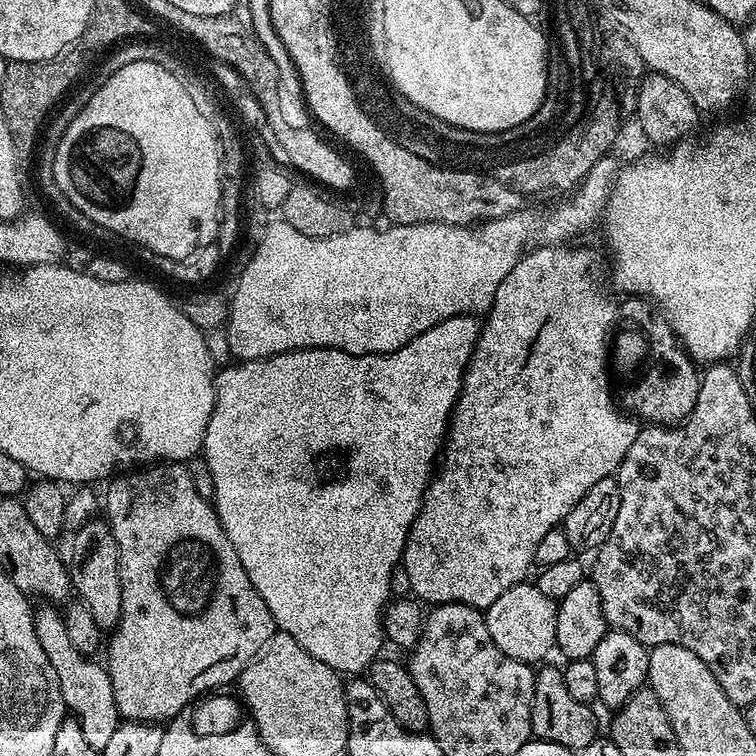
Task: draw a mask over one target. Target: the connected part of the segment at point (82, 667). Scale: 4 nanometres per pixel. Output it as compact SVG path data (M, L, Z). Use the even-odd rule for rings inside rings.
M37 607L32 613L34 634L38 634L38 643L46 658L50 658L50 666L54 666L65 709L70 713L71 719L82 726L86 742L90 742L92 749L99 754L122 722L120 711L114 702L114 688L110 686L108 669L101 661L99 664L99 659L86 657L75 649L70 642L70 634L66 634L66 622L59 607L44 607L48 608Z

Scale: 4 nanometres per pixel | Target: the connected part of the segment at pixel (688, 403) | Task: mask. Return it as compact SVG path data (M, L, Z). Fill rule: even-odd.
M628 298L625 304L622 304L622 316L628 319L633 325L638 326L639 331L644 333L646 341L646 365L648 369L640 376L640 381L636 384L632 396L636 399L635 415L641 421L647 422L652 426L675 426L684 423L691 416L694 410L694 402L698 402L698 390L700 389L701 373L697 365L688 354L688 349L680 343L680 339L672 332L672 326L663 315L655 316L653 305L644 298Z

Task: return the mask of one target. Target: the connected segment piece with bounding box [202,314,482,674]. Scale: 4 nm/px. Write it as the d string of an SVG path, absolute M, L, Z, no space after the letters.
M475 315L451 316L406 342L406 346L393 352L381 352L379 356L355 356L333 348L300 348L296 352L283 352L261 360L232 362L217 371L216 401L206 426L202 455L210 466L212 500L220 525L238 554L238 562L242 562L242 570L246 570L254 590L258 590L262 602L266 602L277 629L290 634L302 650L318 658L318 662L326 662L326 666L335 672L363 673L381 655L380 647L385 647L382 617L390 600L388 591L392 588L392 571L395 568L397 571L401 563L408 531L420 513L420 503L433 479L434 465L446 443L452 407L456 405L481 327L481 321Z

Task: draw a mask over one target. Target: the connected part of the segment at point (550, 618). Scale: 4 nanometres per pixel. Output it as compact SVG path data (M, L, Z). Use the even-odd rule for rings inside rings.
M521 582L506 590L506 594L498 598L498 602L488 607L484 621L490 630L490 638L494 638L494 646L498 646L502 654L521 660L523 664L535 665L536 660L542 659L548 651L556 648L556 604L550 598L546 598L546 594L542 594L542 590L538 590L535 583Z

